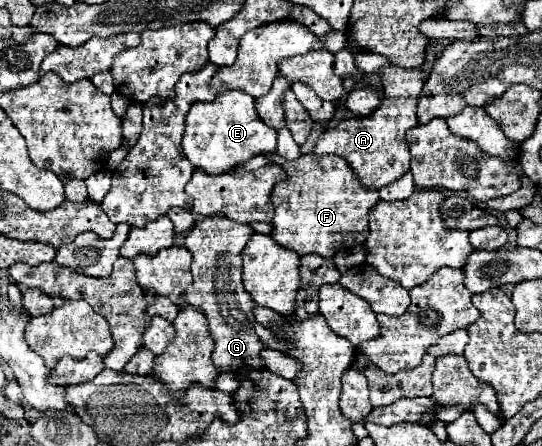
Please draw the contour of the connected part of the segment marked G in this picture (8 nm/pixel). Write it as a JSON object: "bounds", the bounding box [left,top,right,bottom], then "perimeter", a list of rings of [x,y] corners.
{"bounds":[185,213,267,377],"perimeter":[[[217,213],[213,217],[201,219],[185,239],[185,247],[193,253],[191,263],[193,283],[187,287],[185,297],[191,305],[195,305],[207,315],[209,331],[215,341],[213,351],[215,367],[219,369],[219,373],[229,373],[235,377],[241,375],[241,369],[261,369],[263,367],[261,351],[267,349],[253,329],[255,301],[241,283],[243,271],[241,251],[253,233],[255,231],[249,225],[237,223]]]}

